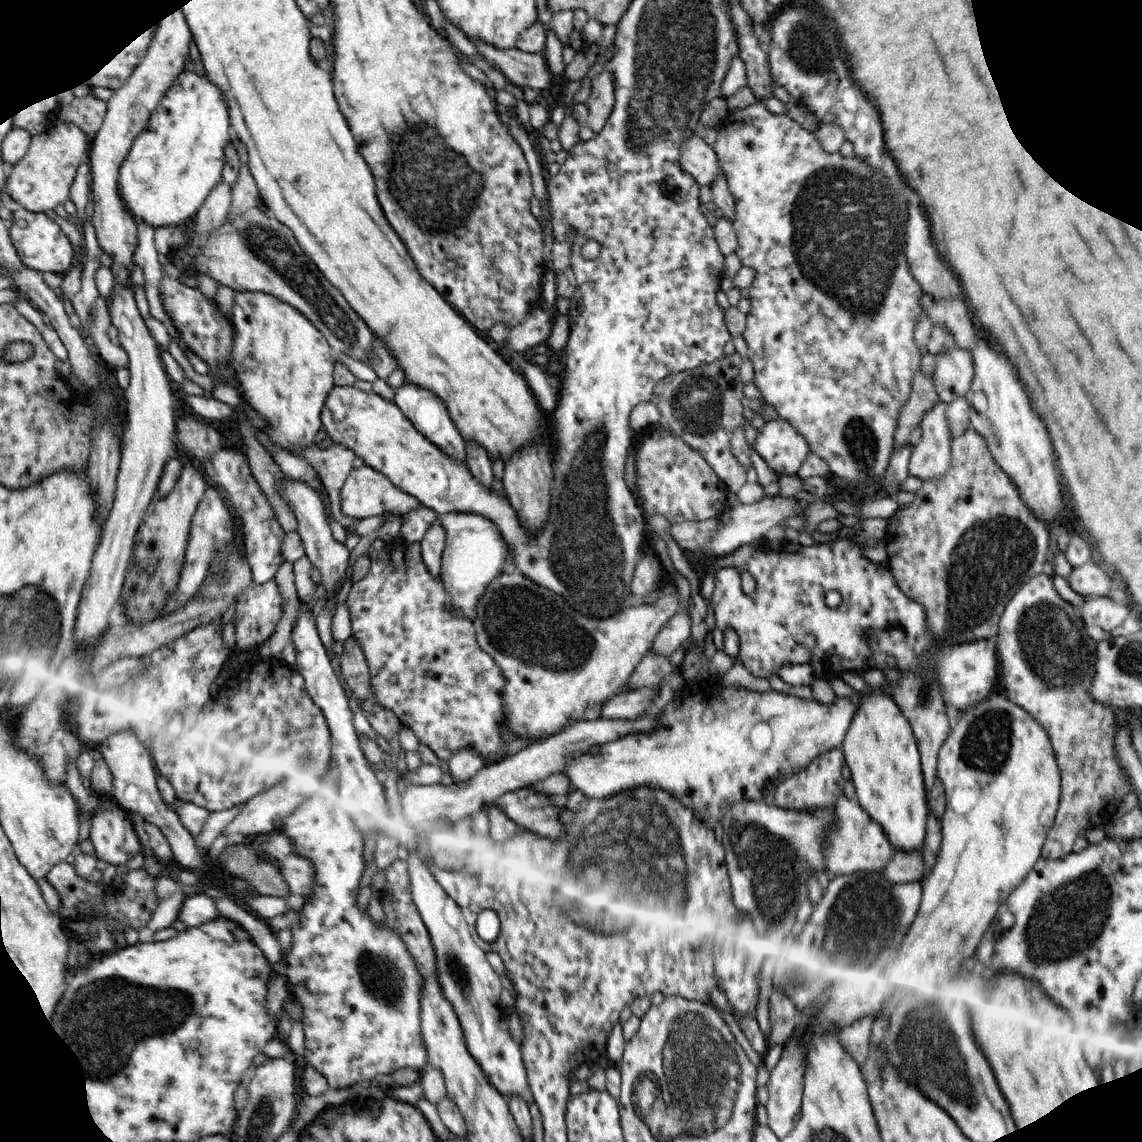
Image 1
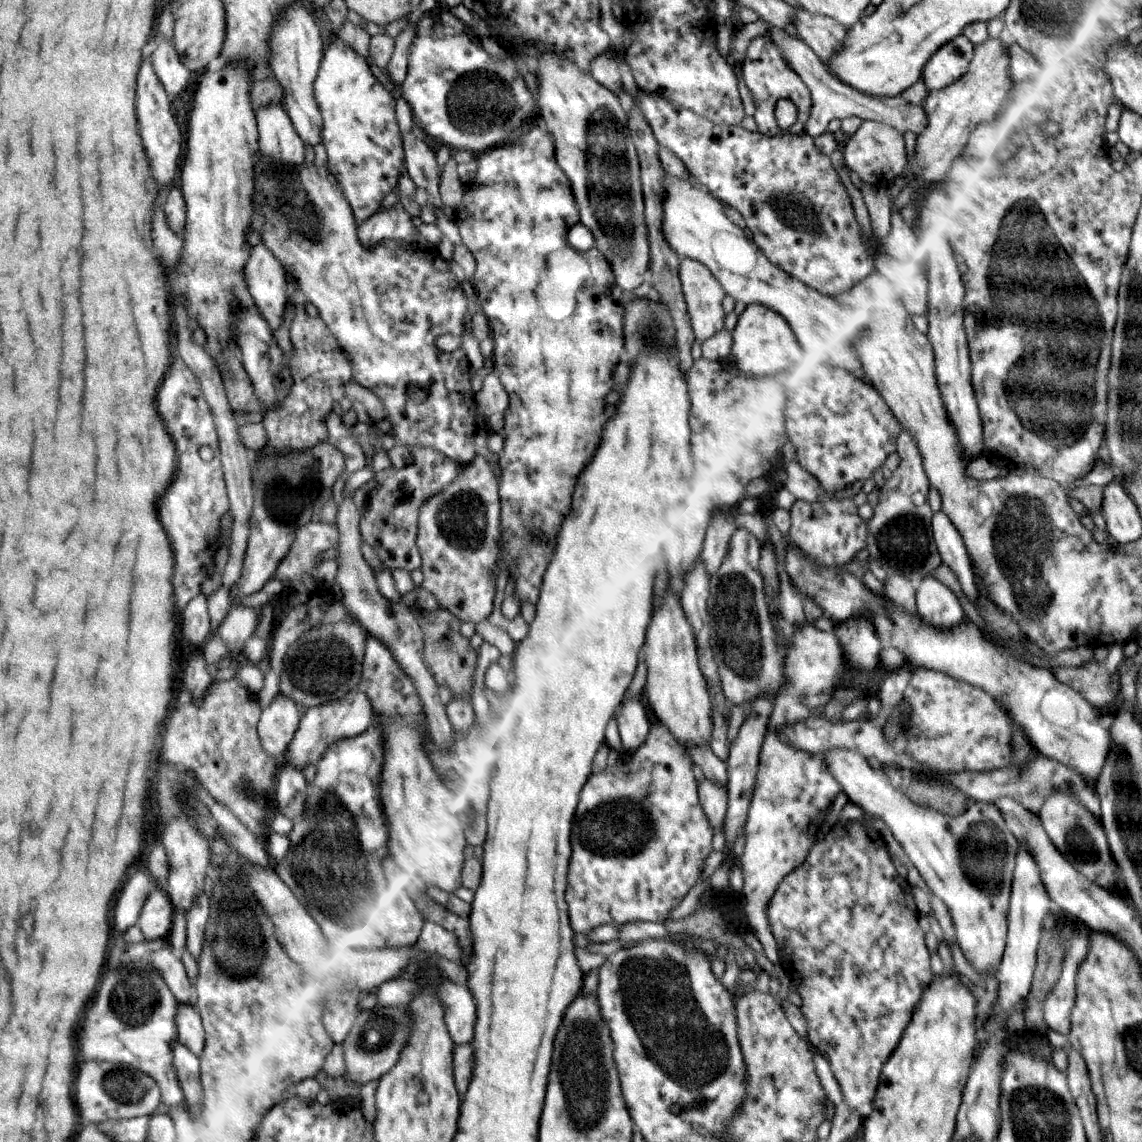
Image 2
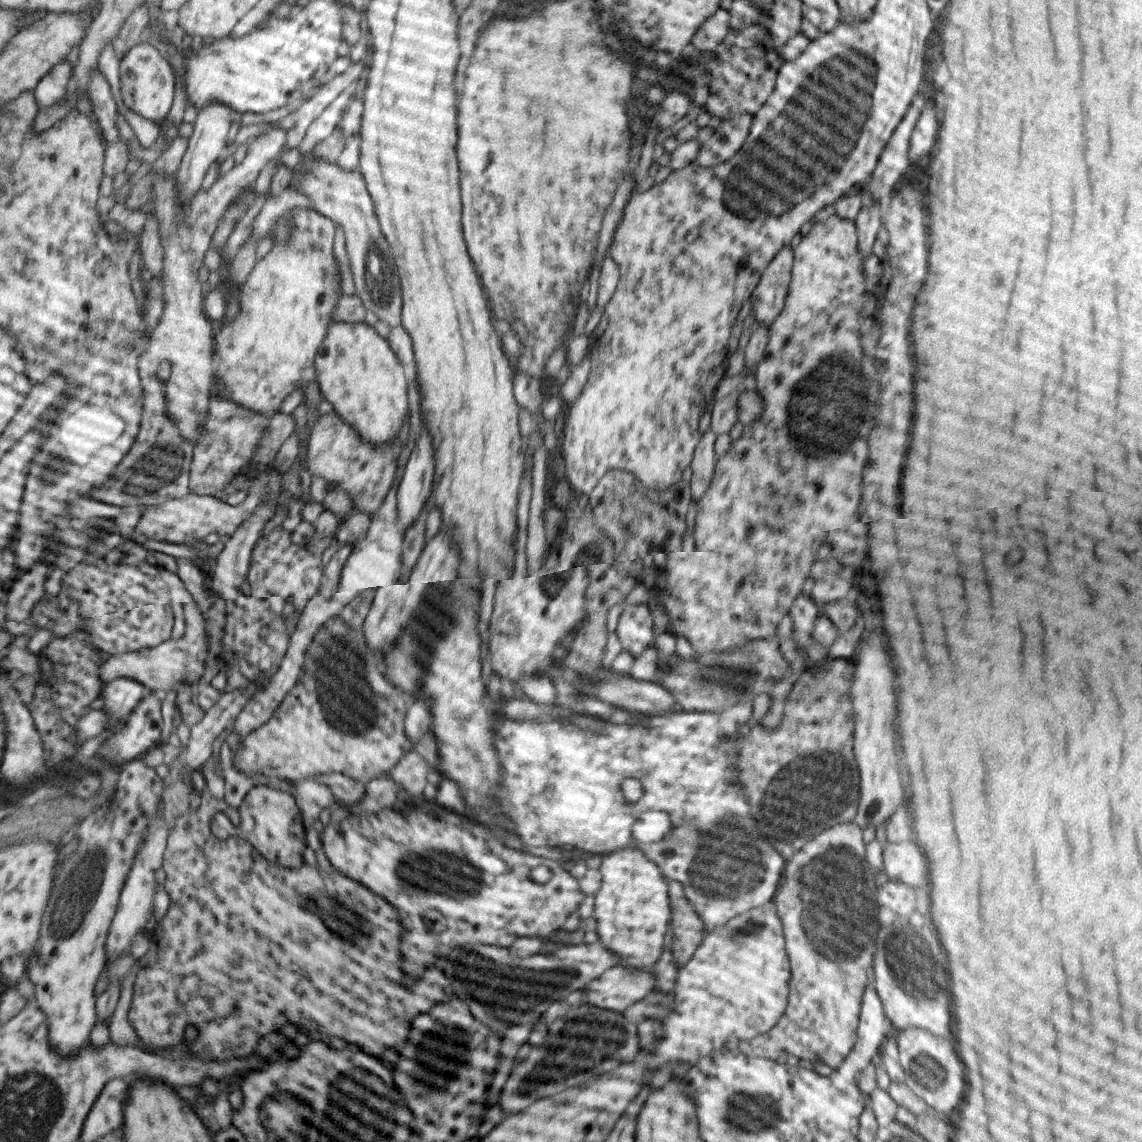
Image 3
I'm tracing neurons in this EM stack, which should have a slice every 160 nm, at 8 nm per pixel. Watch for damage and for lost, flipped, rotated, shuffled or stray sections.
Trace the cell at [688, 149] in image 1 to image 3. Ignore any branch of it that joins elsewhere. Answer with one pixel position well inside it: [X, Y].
[767, 298]

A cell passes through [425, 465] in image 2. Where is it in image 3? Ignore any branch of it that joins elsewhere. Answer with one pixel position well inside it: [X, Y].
[649, 535]

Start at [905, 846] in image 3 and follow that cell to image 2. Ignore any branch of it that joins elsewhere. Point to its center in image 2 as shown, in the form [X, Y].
[129, 907]

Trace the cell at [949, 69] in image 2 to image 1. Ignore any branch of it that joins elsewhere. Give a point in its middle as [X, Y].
[42, 244]

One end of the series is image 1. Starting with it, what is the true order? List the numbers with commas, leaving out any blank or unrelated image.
1, 3, 2

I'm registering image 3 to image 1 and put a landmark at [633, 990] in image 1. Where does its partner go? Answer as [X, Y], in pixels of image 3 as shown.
[314, 1022]

